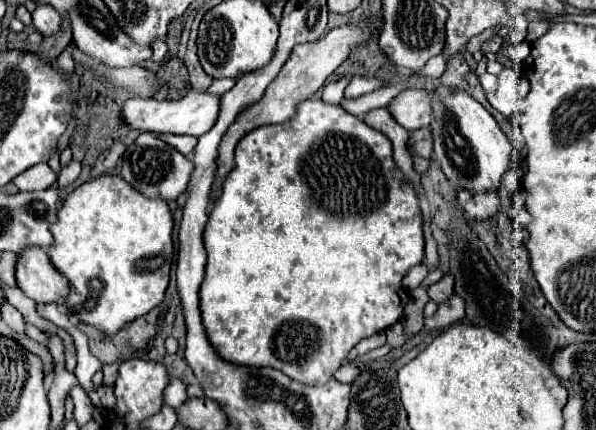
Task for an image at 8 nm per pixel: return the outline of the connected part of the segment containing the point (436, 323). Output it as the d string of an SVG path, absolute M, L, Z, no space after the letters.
M451 295L447 301L439 303L439 309L433 317L425 319L425 329L433 331L433 329L449 327L451 323L455 323L463 317L465 317L465 301L459 295Z

